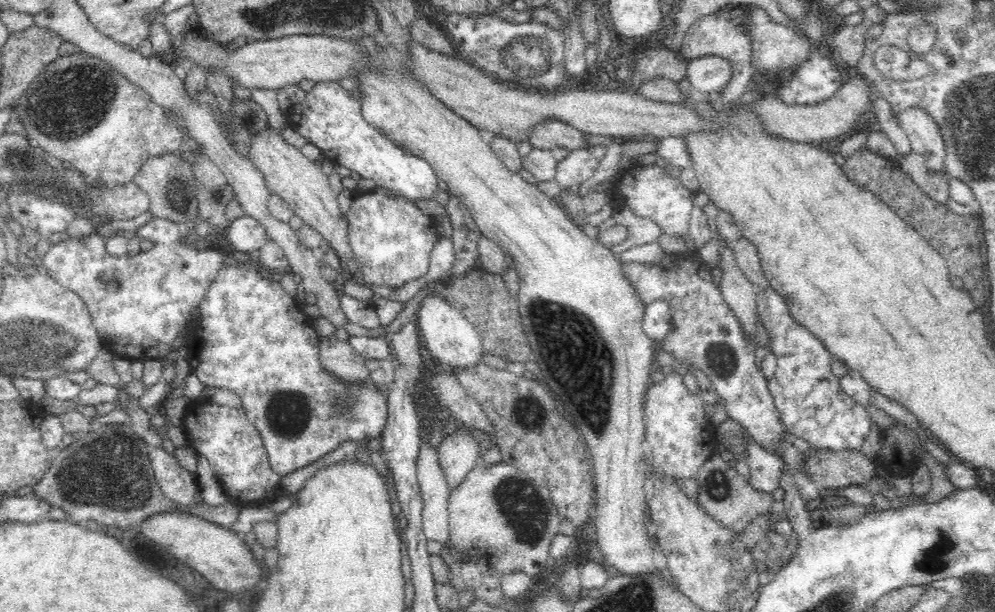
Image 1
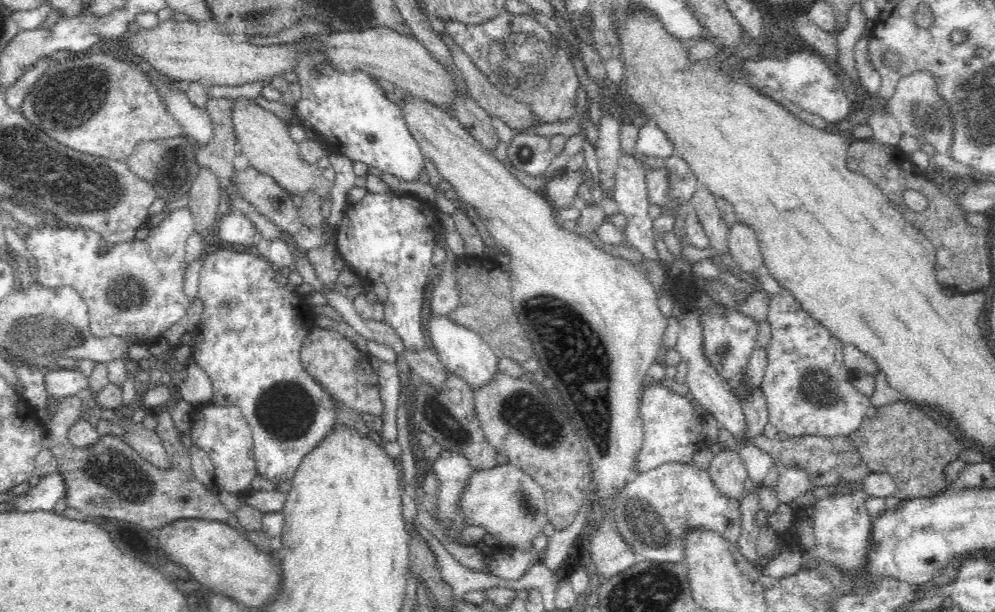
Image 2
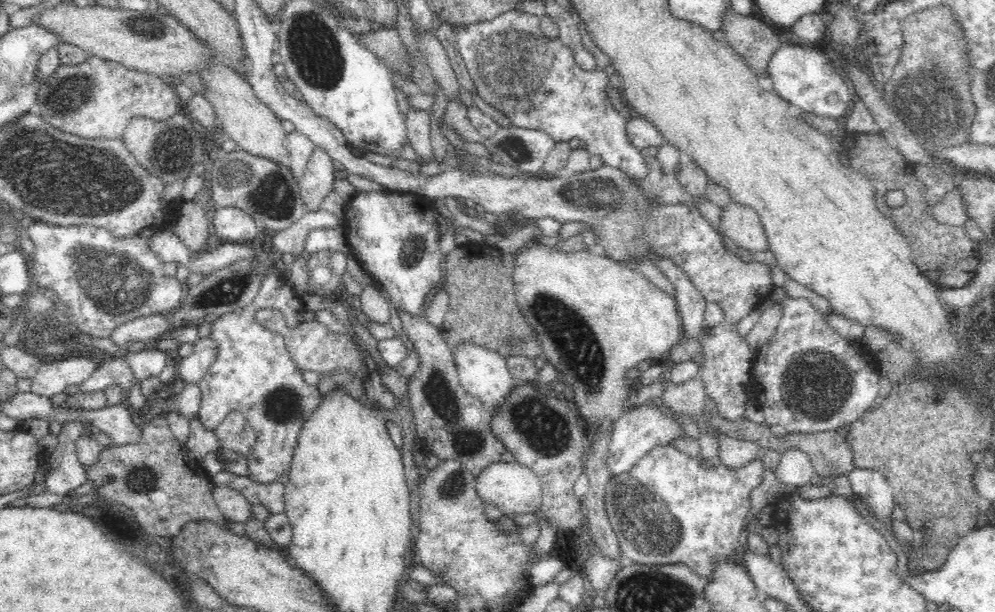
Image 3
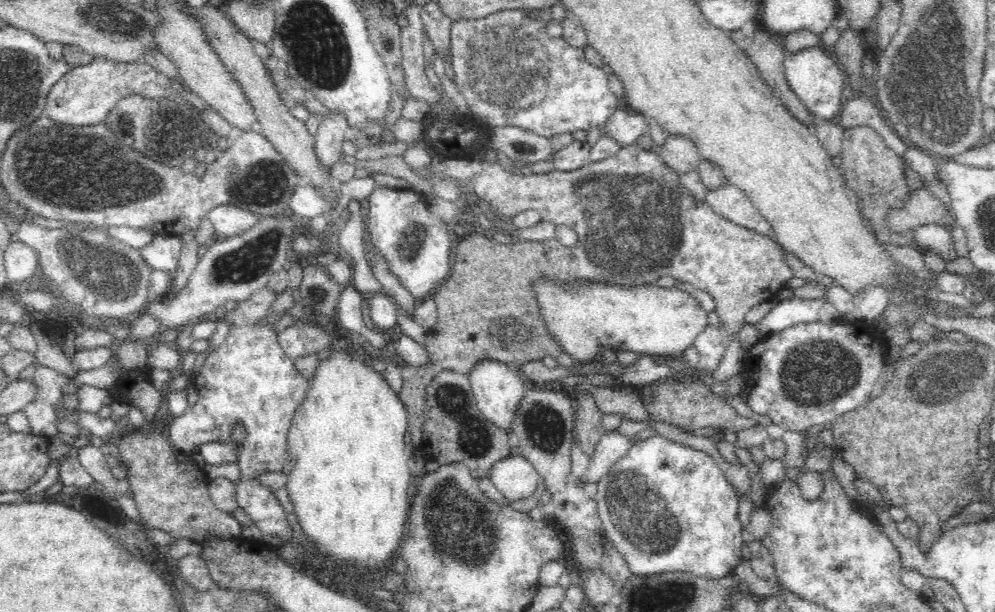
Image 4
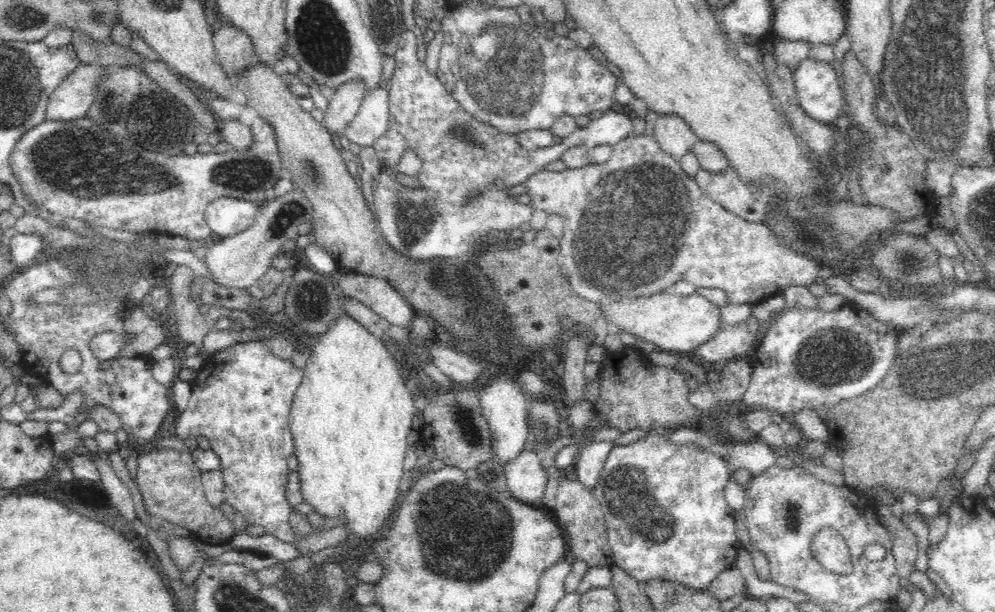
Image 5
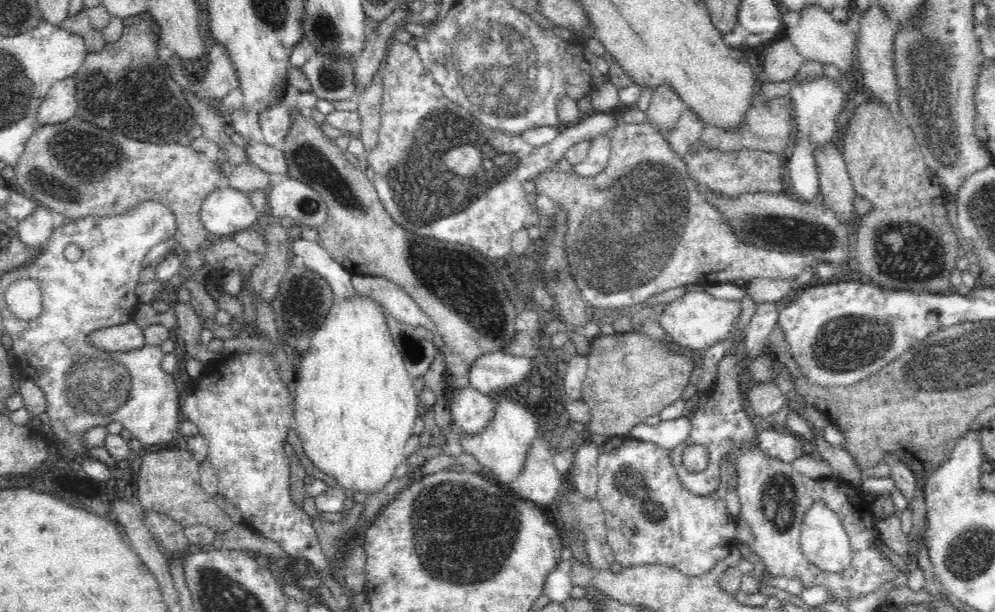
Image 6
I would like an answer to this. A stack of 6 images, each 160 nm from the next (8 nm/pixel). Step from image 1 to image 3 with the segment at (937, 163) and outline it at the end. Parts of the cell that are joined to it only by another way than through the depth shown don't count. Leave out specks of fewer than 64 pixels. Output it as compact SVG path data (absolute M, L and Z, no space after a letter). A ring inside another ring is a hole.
M932 6L926 10L914 12L901 22L904 46L898 64L894 66L892 76L886 84L879 85L882 97L888 103L892 114L898 117L906 130L909 130L925 145L934 144L940 147L958 146L967 142L970 125L974 120L976 107L969 93L969 76L972 68L967 58L967 46L964 41L964 31L959 26L953 12L947 6Z

